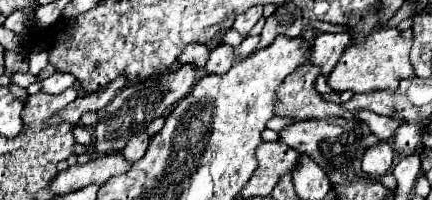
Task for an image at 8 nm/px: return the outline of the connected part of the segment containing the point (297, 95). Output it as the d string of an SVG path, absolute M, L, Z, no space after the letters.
M307 62L305 66L301 66L301 70L295 70L295 74L287 76L277 90L275 114L289 116L293 120L329 118L329 116L355 118L355 114L349 114L339 104L323 102L321 94L317 94L315 90L317 74L319 74L319 68Z

